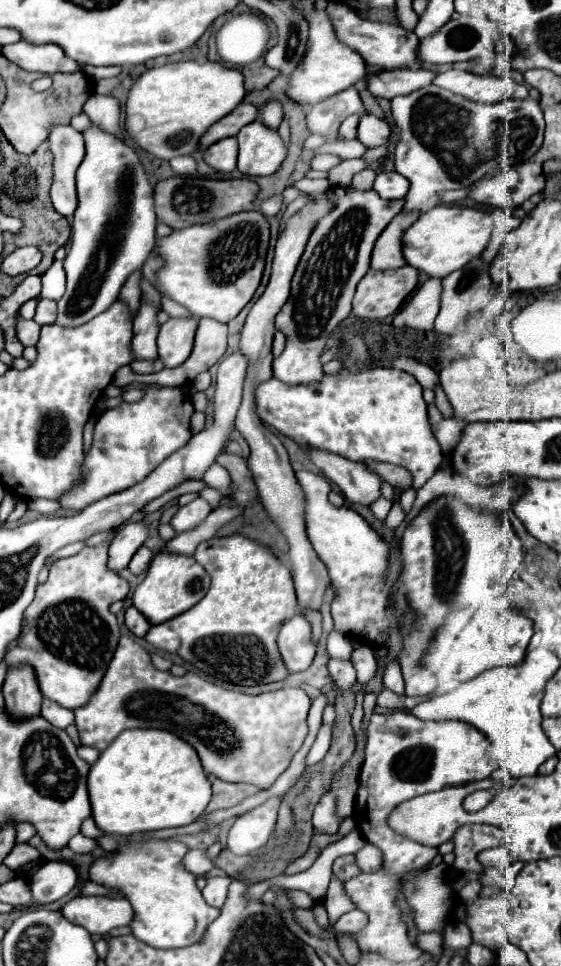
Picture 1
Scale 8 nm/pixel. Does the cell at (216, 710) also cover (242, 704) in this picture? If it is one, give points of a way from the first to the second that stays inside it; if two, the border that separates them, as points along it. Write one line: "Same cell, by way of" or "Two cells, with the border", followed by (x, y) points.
Same cell, by way of (229, 710)

